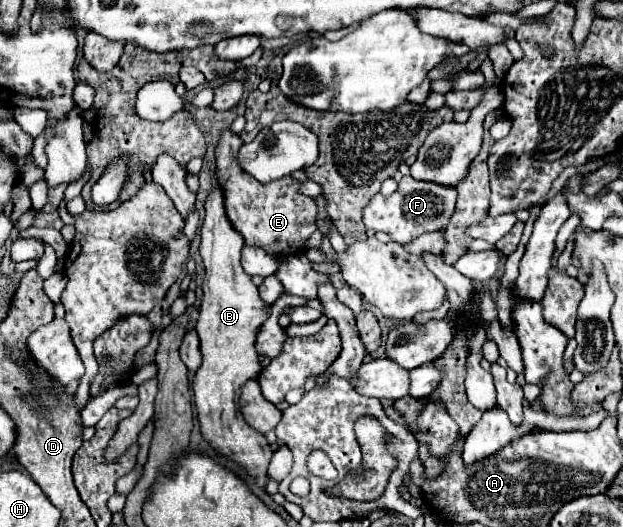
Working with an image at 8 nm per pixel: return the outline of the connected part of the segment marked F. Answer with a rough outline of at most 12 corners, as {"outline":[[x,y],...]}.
{"outline":[[404,176],[362,210],[404,244],[448,224],[456,190]]}

